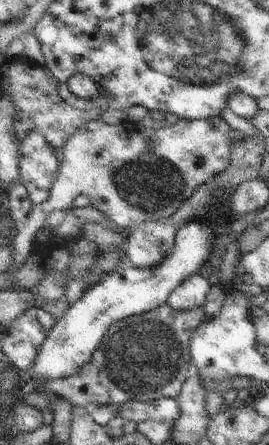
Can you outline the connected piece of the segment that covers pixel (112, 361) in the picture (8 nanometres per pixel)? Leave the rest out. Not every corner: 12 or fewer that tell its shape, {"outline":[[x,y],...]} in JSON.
{"outline":[[204,307],[115,322],[45,391],[89,409],[180,398]]}

